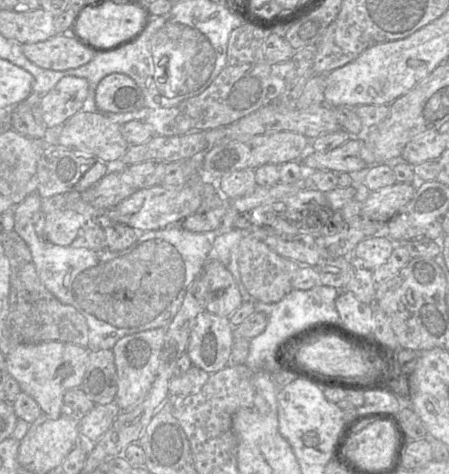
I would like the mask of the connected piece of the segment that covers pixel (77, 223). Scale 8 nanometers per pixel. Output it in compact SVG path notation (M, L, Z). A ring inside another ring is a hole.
M61 209L45 216L43 237L51 244L70 246L80 234L88 218L71 209Z

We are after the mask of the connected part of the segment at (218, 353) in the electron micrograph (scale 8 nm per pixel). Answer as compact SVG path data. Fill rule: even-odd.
M206 310L194 321L186 353L192 365L213 374L230 363L234 327L229 318Z

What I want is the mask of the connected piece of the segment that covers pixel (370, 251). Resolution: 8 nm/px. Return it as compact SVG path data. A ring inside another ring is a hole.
M376 235L359 242L353 256L367 269L373 271L390 257L395 242L387 235Z

